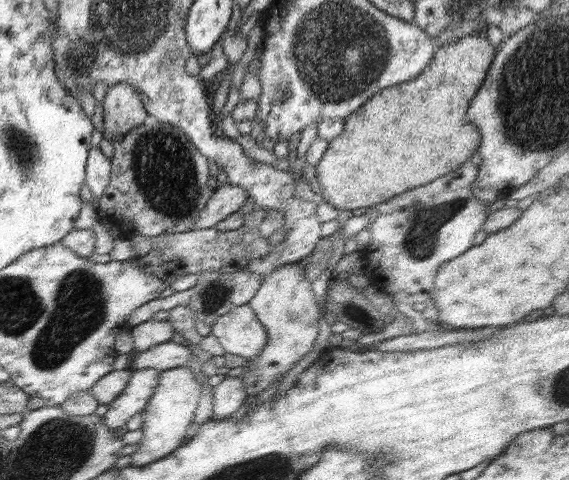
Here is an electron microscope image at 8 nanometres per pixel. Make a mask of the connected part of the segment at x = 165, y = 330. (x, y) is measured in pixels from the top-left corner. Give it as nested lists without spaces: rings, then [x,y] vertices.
[[[150,321],[129,327],[129,332],[133,336],[134,352],[147,351],[155,345],[170,343],[173,338],[173,327],[167,321]]]

